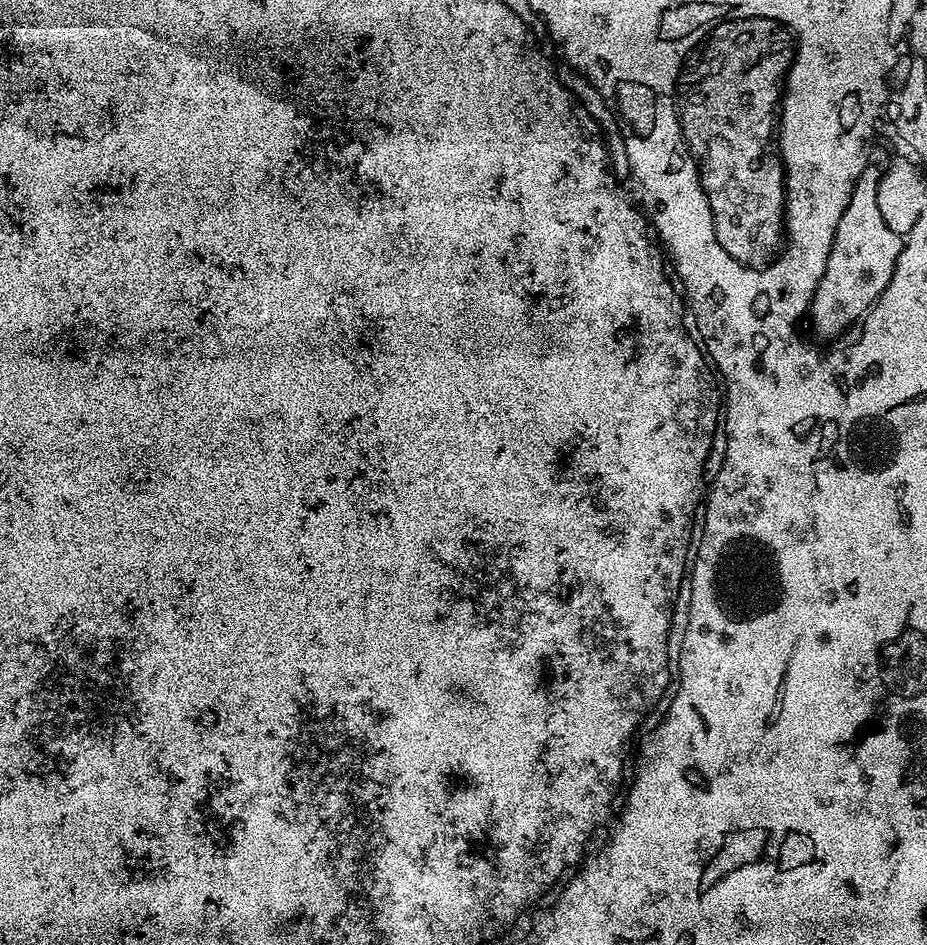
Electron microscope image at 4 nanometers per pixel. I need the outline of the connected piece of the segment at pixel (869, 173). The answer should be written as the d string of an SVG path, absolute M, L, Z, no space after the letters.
M872 166L865 167L864 172L856 178L856 185L852 187L850 198L846 202L846 210L842 210L842 218L838 218L836 233L830 246L828 261L824 267L824 273L820 275L818 286L812 295L810 320L812 316L812 328L820 336L832 340L840 336L852 323L863 321L868 315L869 308L876 303L876 299L886 290L890 278L896 269L898 258L904 249L905 237L895 228L891 228L882 218L880 209L880 177L881 169Z

